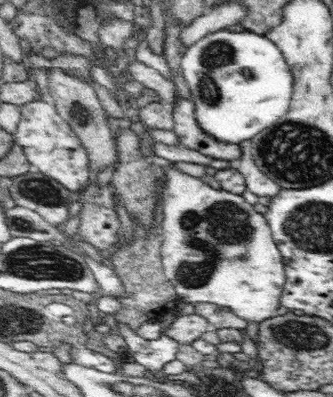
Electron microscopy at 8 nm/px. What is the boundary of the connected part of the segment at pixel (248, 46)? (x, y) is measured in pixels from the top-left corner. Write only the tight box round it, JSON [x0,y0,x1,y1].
[180,30,294,144]

